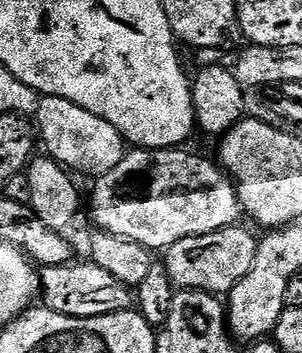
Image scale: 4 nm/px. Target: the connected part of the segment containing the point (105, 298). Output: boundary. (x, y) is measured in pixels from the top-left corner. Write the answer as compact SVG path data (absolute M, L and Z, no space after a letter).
M74 262L63 267L41 268L39 275L40 299L44 307L51 309L55 314L71 318L99 318L107 314L130 311L135 304L135 296L131 289L123 286L123 282L119 282L111 274L107 274L107 270L92 262Z

